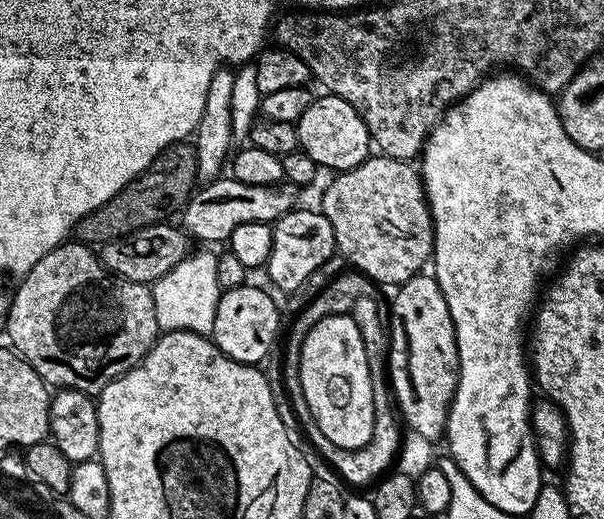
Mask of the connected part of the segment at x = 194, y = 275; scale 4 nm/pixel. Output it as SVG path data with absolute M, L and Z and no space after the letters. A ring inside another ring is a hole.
M191 251L168 274L164 274L152 285L156 322L162 332L195 332L210 336L216 322L216 306L220 289L216 282L218 252Z

